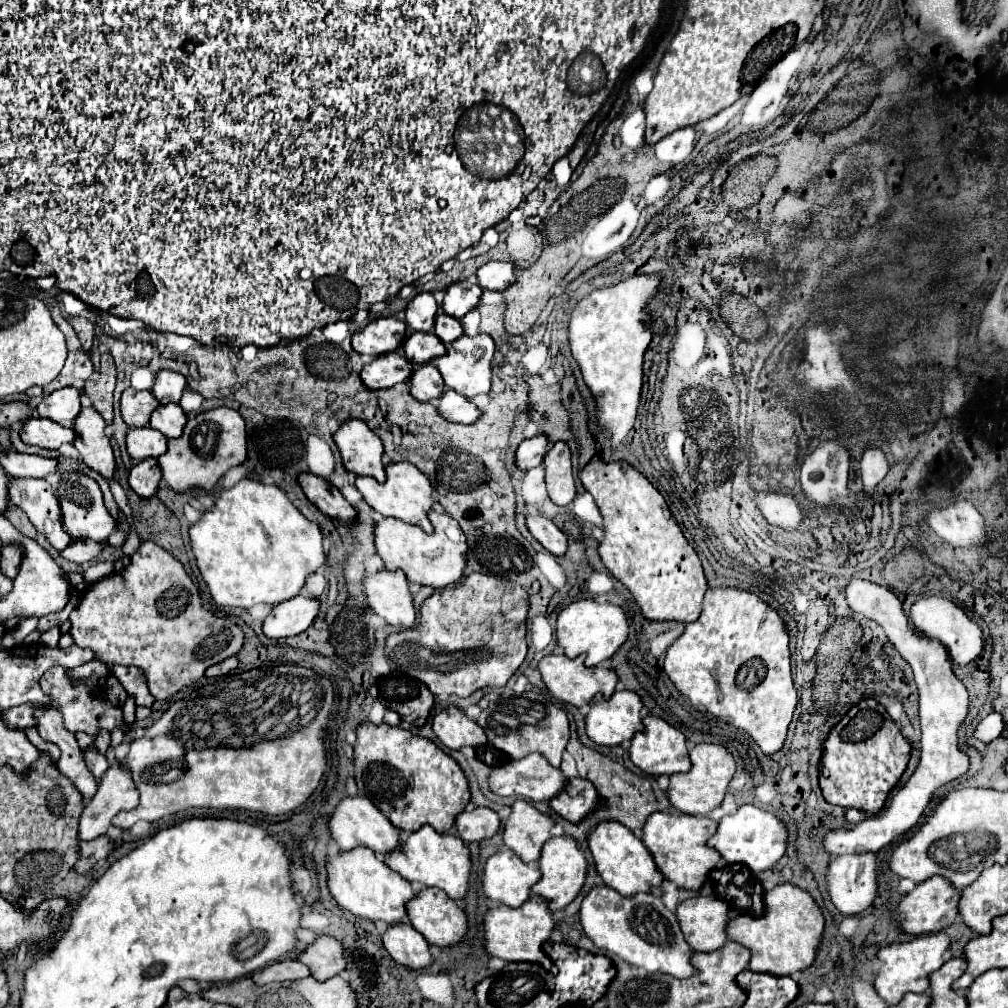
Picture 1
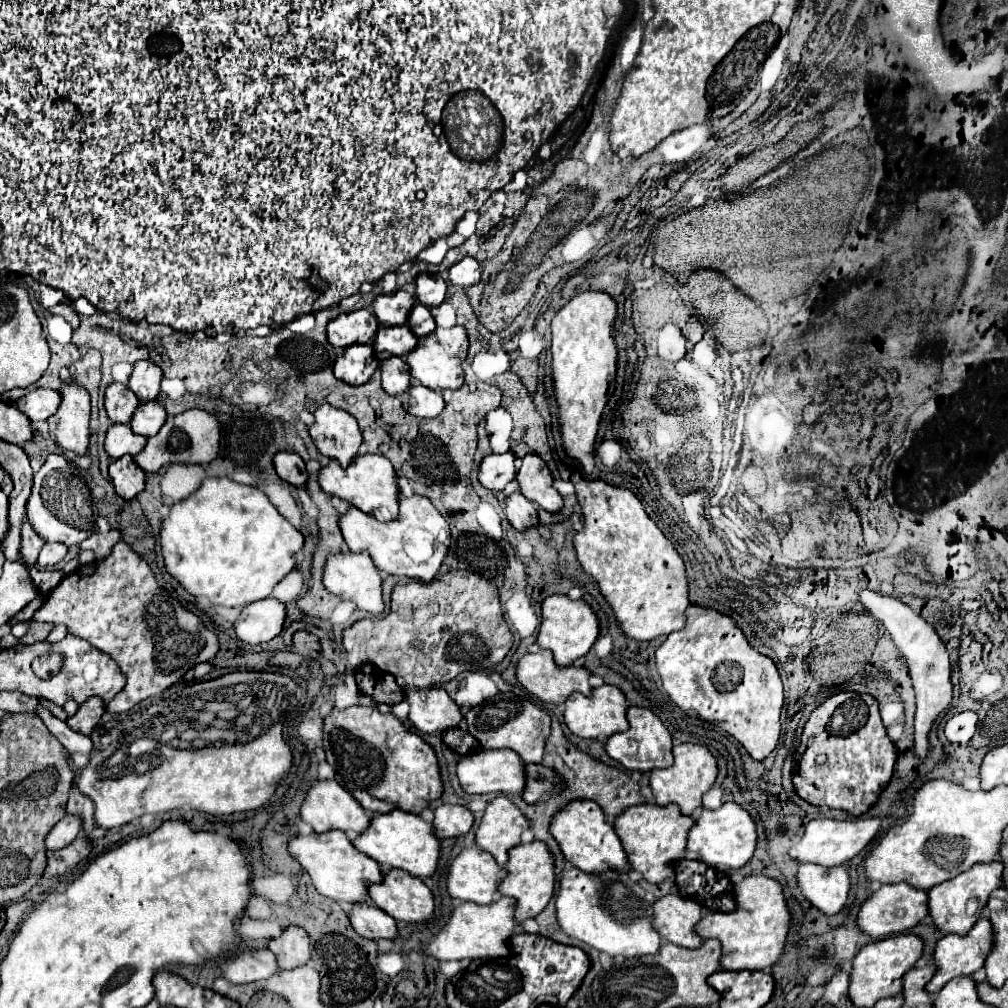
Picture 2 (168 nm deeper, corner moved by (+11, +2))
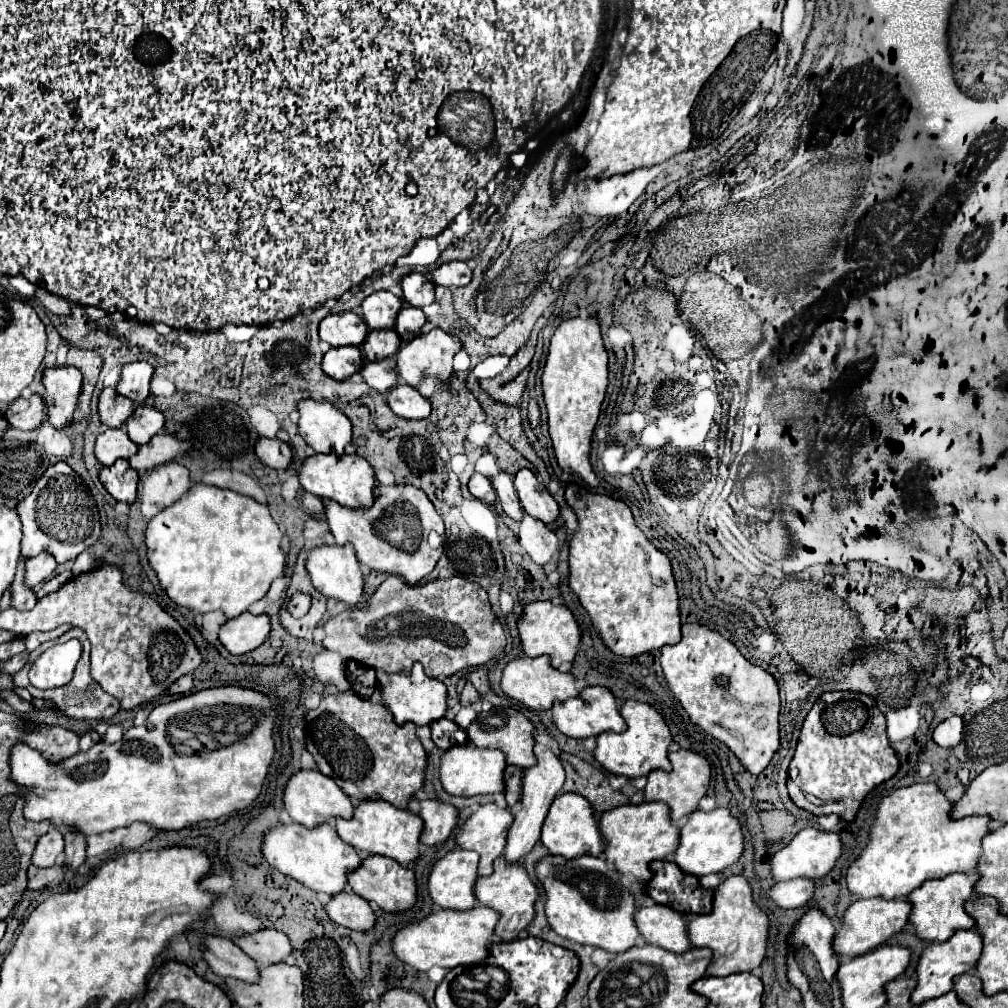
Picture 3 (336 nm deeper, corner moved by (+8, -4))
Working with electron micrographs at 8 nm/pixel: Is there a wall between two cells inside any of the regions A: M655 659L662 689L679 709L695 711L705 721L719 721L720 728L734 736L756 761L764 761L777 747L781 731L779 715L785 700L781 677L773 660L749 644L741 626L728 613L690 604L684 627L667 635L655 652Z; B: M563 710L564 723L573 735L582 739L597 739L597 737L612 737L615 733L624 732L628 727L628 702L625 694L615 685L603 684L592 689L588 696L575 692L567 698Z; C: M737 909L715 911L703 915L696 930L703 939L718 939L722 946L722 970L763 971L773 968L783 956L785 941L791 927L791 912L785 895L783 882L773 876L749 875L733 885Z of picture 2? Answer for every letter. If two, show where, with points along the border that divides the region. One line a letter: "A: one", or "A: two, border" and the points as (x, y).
A: one
B: one
C: one

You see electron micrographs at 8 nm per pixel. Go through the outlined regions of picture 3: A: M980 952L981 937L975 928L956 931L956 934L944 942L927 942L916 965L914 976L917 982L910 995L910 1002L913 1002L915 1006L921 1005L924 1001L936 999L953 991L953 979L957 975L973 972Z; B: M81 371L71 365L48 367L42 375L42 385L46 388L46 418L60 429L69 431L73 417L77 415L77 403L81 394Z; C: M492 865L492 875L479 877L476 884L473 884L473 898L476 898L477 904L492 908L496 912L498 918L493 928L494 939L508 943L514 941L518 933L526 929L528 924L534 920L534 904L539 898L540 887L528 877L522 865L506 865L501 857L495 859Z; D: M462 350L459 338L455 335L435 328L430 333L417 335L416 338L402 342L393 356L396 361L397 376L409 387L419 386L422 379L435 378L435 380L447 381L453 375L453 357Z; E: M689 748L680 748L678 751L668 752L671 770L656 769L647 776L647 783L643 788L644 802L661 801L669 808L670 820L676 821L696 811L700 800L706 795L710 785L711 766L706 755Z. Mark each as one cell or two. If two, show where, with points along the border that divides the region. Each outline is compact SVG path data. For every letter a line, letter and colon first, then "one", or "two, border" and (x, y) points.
A: one
B: one
C: one
D: one
E: one

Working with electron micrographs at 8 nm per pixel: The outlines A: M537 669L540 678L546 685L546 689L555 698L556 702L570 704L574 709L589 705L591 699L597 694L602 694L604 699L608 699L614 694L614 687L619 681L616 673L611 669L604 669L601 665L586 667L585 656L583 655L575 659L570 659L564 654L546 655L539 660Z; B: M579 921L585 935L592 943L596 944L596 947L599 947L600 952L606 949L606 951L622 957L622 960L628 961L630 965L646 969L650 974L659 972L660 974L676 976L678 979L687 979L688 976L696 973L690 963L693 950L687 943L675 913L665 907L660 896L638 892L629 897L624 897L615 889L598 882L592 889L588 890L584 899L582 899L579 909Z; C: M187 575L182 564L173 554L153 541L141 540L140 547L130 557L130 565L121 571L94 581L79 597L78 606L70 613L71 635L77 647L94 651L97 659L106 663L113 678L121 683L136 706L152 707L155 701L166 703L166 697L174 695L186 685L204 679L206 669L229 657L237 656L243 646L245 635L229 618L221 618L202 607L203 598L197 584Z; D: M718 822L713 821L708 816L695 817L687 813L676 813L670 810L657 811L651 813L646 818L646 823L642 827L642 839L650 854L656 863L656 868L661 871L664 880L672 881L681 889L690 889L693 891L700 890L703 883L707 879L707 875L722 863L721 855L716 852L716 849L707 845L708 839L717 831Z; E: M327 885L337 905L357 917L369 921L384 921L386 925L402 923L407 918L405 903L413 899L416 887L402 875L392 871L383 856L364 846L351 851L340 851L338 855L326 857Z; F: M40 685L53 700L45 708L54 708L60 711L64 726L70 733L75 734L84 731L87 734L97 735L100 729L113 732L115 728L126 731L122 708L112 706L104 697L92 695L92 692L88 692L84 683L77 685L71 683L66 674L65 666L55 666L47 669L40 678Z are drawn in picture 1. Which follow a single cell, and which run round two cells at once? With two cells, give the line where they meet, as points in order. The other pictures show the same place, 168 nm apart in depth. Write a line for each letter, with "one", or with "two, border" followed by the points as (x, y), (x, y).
A: one
B: one
C: two, border (108, 666), (122, 664), (140, 668), (147, 689), (155, 700)
D: one
E: one
F: one

